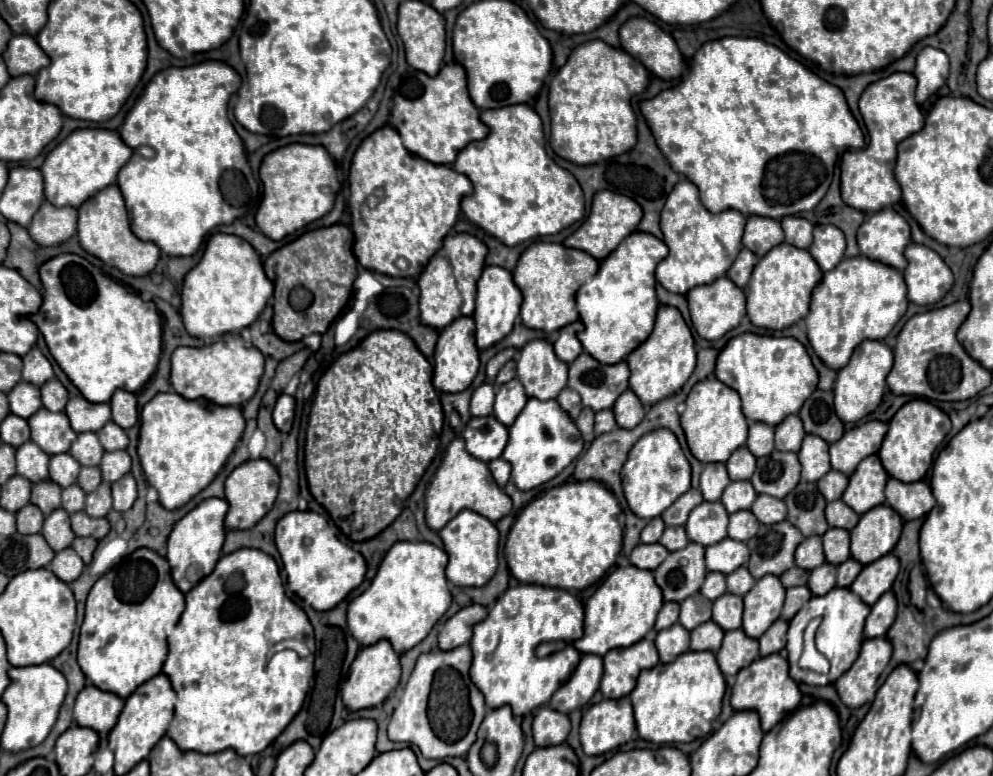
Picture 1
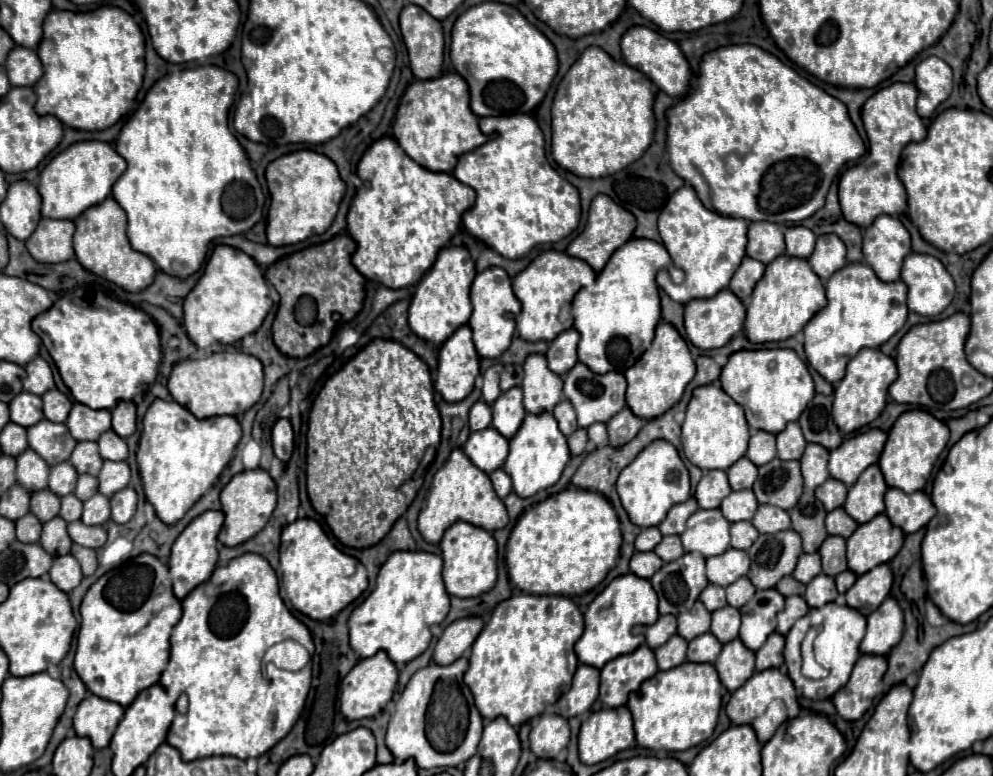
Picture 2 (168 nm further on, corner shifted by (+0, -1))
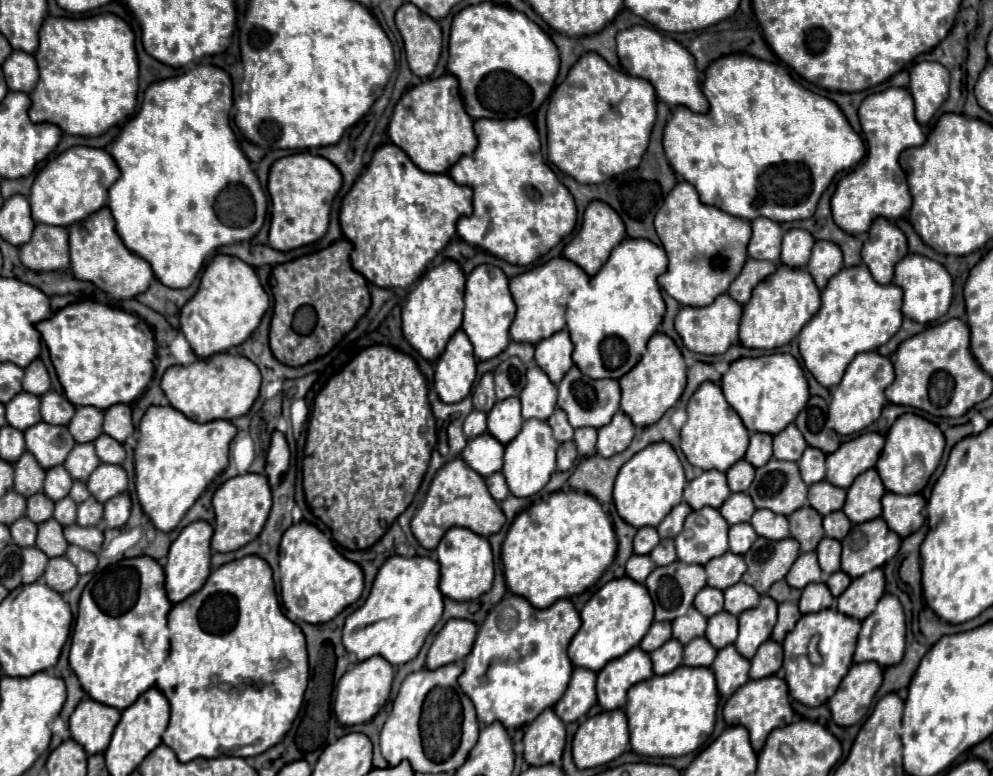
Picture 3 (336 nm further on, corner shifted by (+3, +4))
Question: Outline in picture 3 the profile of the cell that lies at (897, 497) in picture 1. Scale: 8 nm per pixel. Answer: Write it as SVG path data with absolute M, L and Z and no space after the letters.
M886 492L882 498L882 518L900 538L914 534L924 524L924 506L926 500L920 494L900 496Z

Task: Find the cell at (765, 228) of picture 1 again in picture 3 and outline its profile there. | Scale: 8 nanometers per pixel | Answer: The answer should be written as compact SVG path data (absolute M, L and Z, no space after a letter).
M754 220L752 222L752 238L748 244L750 258L756 260L780 260L780 244L782 244L782 228L772 220Z

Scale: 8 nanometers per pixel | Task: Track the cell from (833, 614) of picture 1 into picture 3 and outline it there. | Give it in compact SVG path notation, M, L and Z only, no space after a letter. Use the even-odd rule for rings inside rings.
M822 610L816 614L806 614L798 620L798 624L794 626L792 632L788 632L788 636L782 642L784 648L784 670L786 670L786 682L788 682L788 690L790 696L810 708L822 706L830 700L830 696L836 692L836 688L840 686L840 680L846 676L848 668L852 666L852 652L856 648L856 636L860 632L860 622L840 614L838 610ZM818 634L820 636L820 656L822 656L822 664L812 664L808 660L808 644L810 638Z

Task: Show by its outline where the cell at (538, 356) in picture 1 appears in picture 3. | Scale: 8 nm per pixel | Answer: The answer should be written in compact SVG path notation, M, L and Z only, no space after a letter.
M538 366L530 368L526 378L528 384L520 394L522 418L536 418L546 422L556 408L556 384L552 384Z

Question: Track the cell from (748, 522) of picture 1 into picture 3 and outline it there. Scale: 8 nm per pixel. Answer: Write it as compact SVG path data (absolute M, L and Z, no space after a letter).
M734 524L730 526L730 550L734 554L744 554L756 540L756 532L750 524Z

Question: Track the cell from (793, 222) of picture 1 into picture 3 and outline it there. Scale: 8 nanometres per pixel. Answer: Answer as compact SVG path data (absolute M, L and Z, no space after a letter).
M788 230L782 240L782 256L780 262L788 268L804 268L808 264L808 256L812 252L814 238L806 230Z

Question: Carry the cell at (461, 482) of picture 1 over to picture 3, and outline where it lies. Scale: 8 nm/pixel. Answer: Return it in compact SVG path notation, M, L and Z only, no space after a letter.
M454 458L436 472L422 508L412 518L412 534L416 536L420 546L424 546L426 550L434 550L442 536L454 526L468 528L478 536L486 538L490 534L496 534L504 526L504 522L504 512L490 496L484 478L476 474L470 466L466 466L462 458Z

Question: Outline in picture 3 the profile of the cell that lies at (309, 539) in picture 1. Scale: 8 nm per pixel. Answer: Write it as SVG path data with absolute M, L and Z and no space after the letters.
M312 524L290 526L280 542L282 604L288 614L308 624L324 624L354 604L364 590L364 574L356 562L346 560L327 533Z

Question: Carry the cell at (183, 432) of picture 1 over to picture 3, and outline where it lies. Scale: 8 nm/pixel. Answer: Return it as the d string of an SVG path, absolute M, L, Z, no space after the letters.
M150 406L140 422L140 438L134 450L134 464L136 464L136 494L142 510L148 514L152 524L160 532L172 532L178 526L182 516L192 508L192 504L200 498L206 486L228 468L228 446L236 436L236 426L226 420L214 420L206 424L198 424L188 420L182 412L174 410L172 406Z

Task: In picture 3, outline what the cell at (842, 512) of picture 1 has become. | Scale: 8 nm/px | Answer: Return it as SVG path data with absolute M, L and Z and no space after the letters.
M842 510L824 516L824 532L828 538L842 540L850 528L852 528L852 522L846 518L846 514Z

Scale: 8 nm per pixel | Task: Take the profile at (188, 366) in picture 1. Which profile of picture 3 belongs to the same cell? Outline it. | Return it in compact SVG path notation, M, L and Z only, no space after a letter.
M222 352L208 360L196 360L190 366L170 366L162 376L162 390L172 408L194 422L232 420L244 416L260 392L260 370L240 354Z

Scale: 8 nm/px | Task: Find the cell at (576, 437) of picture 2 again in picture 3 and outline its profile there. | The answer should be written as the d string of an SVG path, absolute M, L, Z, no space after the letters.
M564 442L560 448L558 448L558 456L556 456L556 468L560 472L566 472L574 466L574 460L576 460L576 446L574 442Z

